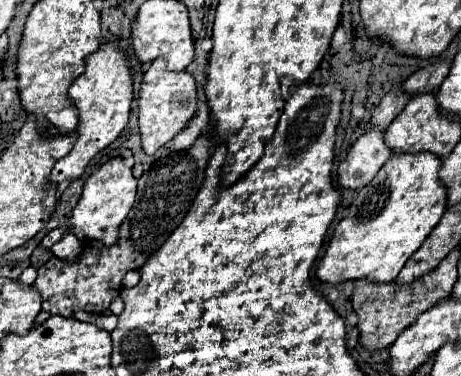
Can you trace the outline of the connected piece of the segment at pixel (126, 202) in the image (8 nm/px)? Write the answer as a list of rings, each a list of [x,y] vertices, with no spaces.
[[[114,157],[108,163],[104,163],[98,171],[94,171],[86,183],[84,183],[84,191],[82,197],[78,201],[78,205],[72,209],[70,219],[66,225],[52,229],[44,239],[42,239],[42,247],[50,249],[54,243],[58,243],[66,231],[72,231],[80,241],[88,239],[96,239],[102,241],[104,245],[112,245],[118,241],[118,229],[120,223],[126,219],[128,211],[132,209],[134,203],[134,195],[136,195],[136,179],[132,177],[132,169],[124,165],[122,157]]]

